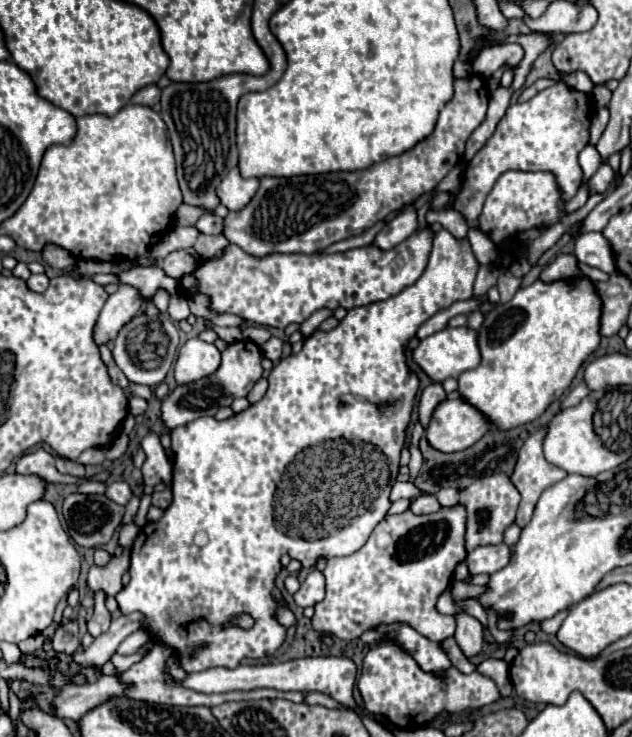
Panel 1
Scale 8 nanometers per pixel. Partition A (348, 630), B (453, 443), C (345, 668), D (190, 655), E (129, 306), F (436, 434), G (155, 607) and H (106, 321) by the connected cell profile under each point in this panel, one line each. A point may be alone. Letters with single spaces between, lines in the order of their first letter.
A
B F
C
D G
E H

